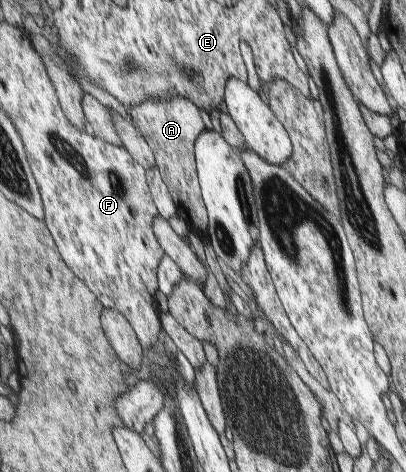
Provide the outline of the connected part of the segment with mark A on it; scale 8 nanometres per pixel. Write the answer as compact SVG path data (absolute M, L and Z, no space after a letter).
M174 96L174 98L148 99L134 106L129 106L128 112L133 125L140 131L144 140L153 152L155 166L166 184L170 196L178 200L186 208L192 228L200 230L204 238L206 228L206 214L200 200L201 188L197 180L197 170L193 159L194 141L202 133L202 120L198 107L188 98Z

